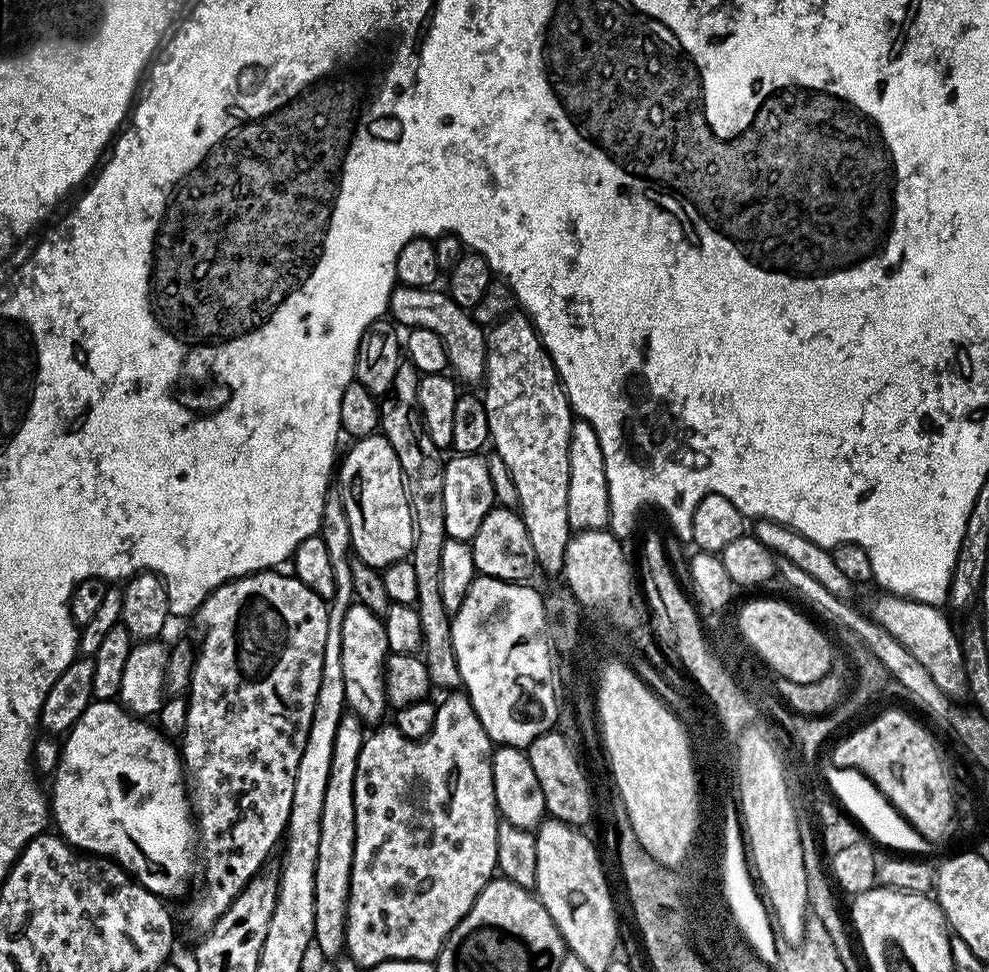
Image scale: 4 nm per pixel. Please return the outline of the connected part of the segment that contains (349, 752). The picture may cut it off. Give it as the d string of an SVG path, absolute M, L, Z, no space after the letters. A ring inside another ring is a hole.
M345 714L338 722L338 734L334 734L334 758L330 758L330 782L326 782L326 799L322 802L322 826L318 830L318 862L314 866L314 944L324 956L336 956L345 951L344 927L348 921L348 895L350 894L350 870L354 866L354 774L358 770L358 754L364 745L366 725L357 716Z

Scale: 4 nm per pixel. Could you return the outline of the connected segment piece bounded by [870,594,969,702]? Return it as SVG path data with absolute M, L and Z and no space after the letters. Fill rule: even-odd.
M880 594L872 604L870 615L872 620L887 630L891 636L898 638L918 662L926 669L926 674L934 678L934 686L942 690L953 702L960 702L969 695L966 682L966 662L962 662L962 646L957 629L940 613L941 609L934 604L907 600L904 596Z

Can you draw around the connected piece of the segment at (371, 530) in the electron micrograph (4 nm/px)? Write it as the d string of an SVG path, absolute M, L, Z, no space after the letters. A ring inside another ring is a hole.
M382 435L363 436L351 446L345 456L343 453L338 468L338 495L350 522L352 551L355 559L383 570L394 562L409 559L416 537L402 466L398 466L394 446Z

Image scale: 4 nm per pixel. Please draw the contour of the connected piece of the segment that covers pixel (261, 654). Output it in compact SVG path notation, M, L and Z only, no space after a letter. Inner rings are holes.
M269 570L251 572L248 576L240 576L236 580L218 586L199 606L198 617L204 627L204 641L198 644L192 680L188 683L186 699L186 726L182 743L178 751L184 761L184 770L190 781L190 803L198 825L198 856L204 859L204 888L200 888L188 900L184 908L184 924L195 934L209 932L226 914L226 910L238 898L240 891L254 879L265 867L268 855L277 851L290 818L290 802L294 802L294 774L298 770L298 762L302 758L302 750L306 746L306 734L310 734L310 722L314 718L314 702L318 698L318 682L322 678L322 658L326 650L326 634L328 633L328 604L310 586L302 586L295 574L283 576L283 571Z

